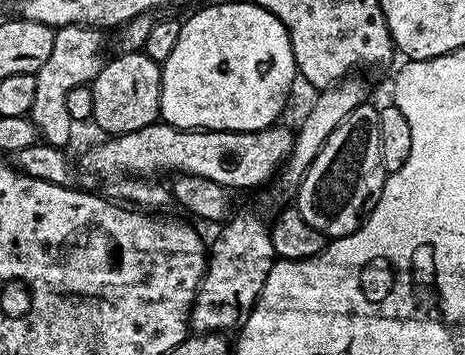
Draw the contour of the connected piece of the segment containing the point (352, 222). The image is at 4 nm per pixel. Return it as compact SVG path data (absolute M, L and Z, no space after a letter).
M365 104L354 108L354 112L350 112L350 116L346 116L346 120L342 120L339 128L329 136L324 149L300 180L300 185L295 191L297 194L294 208L300 213L302 220L306 220L310 228L322 232L325 239L341 238L355 232L369 212L376 207L382 196L385 177L386 171L382 164L380 111L375 105L372 107L372 104Z

